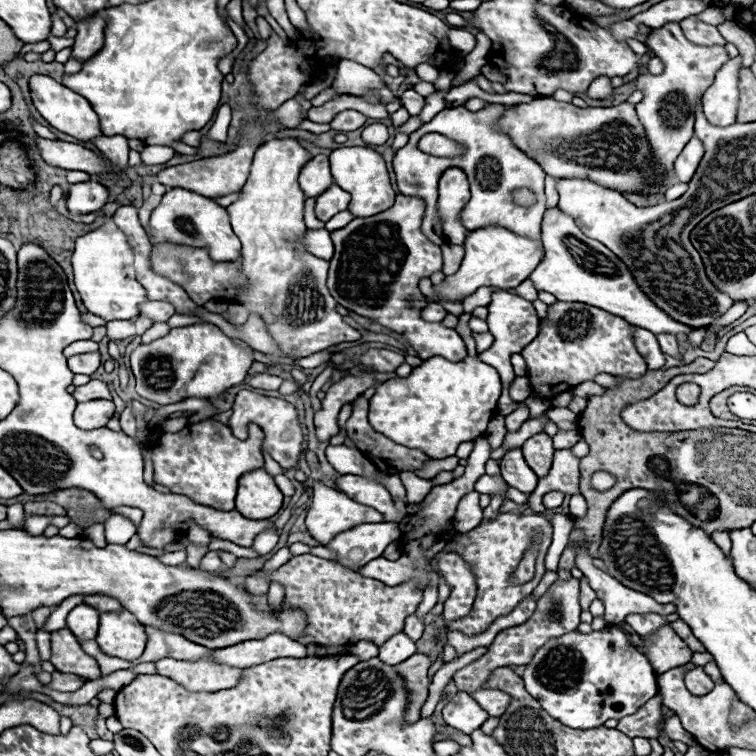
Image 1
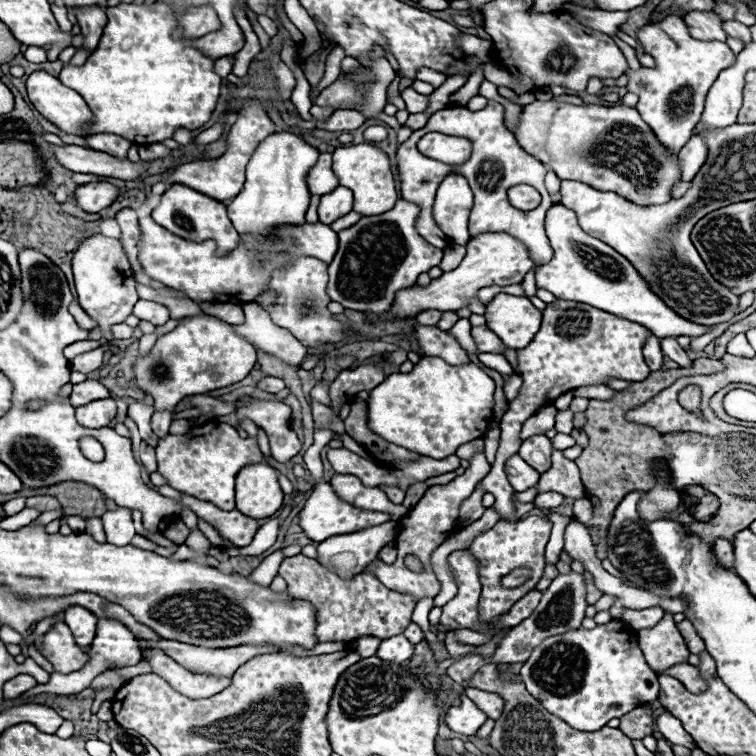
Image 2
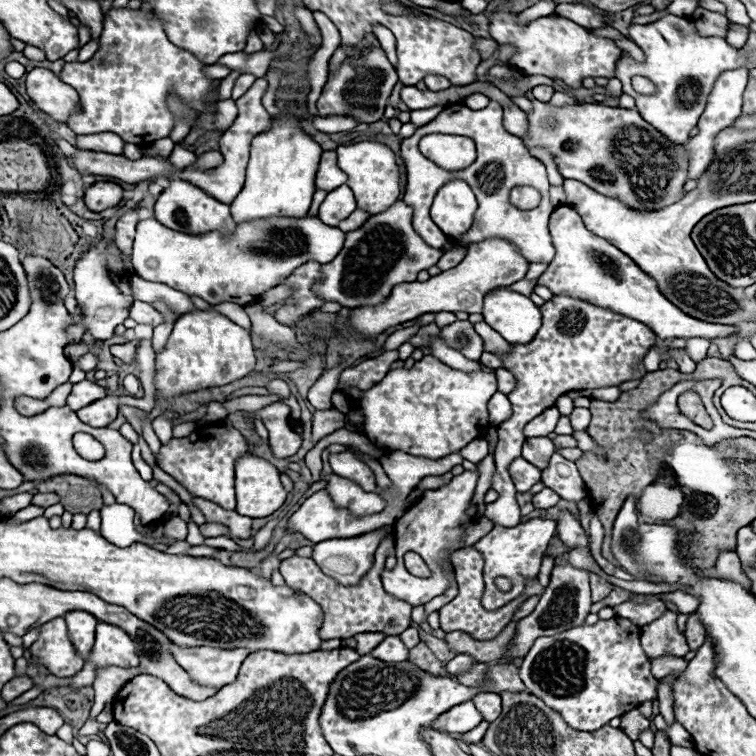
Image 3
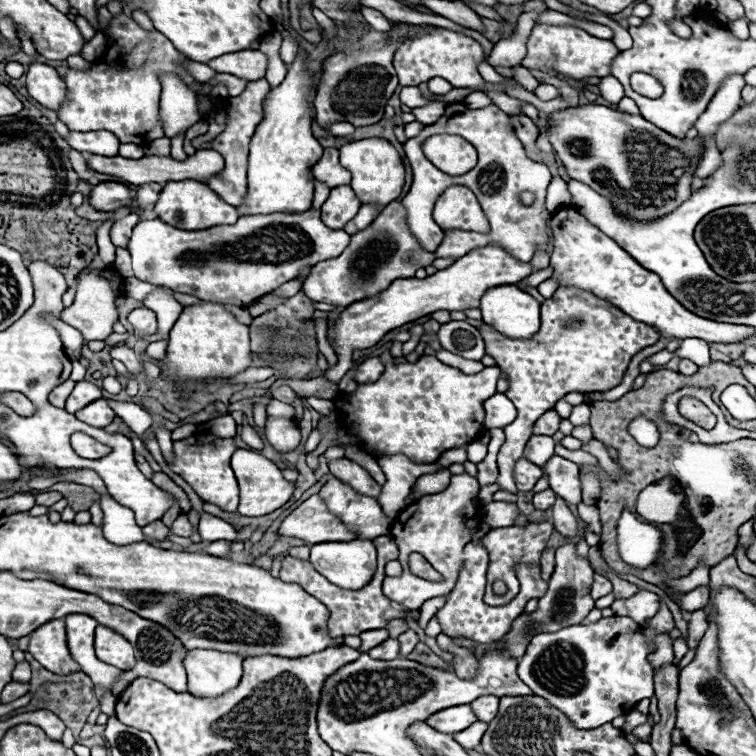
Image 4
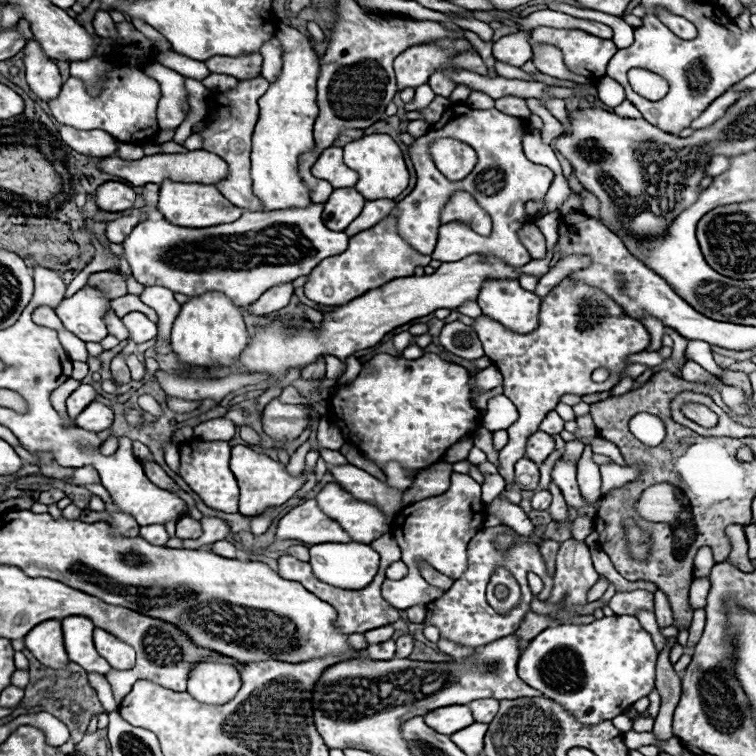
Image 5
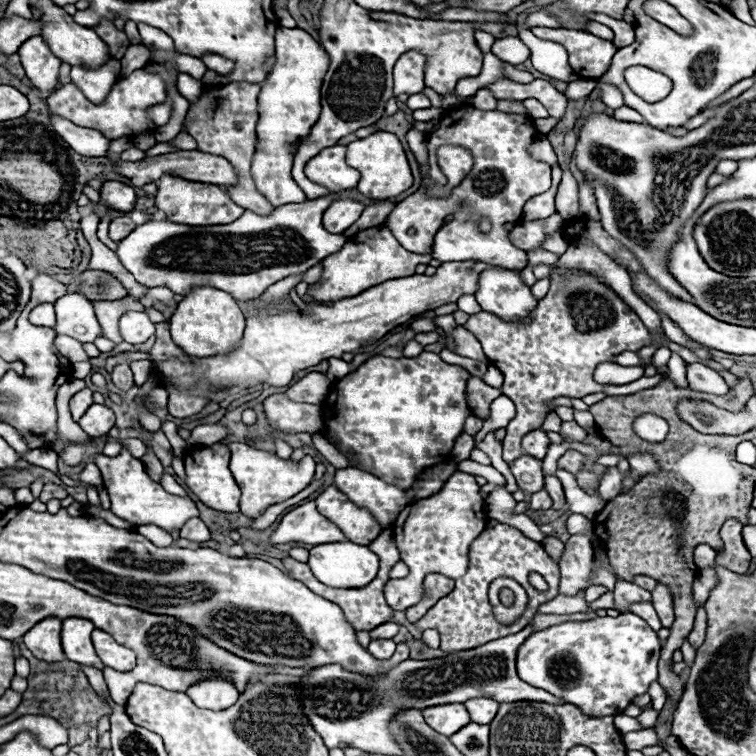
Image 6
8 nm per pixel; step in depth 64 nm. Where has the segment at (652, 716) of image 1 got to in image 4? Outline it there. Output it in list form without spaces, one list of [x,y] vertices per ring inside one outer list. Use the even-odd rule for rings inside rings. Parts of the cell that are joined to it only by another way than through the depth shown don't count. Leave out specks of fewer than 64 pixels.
[[[632,710],[632,712],[628,712],[626,714],[626,720],[624,720],[624,732],[626,734],[632,734],[632,730],[636,728],[636,726],[642,726],[642,724],[646,724],[648,722],[648,716],[644,716],[644,714],[640,714],[638,710]]]

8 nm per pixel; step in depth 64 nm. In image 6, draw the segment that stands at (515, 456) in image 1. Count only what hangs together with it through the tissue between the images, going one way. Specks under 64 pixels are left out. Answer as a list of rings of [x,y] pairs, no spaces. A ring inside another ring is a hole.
[[[524,454],[518,460],[514,460],[510,464],[510,470],[516,478],[516,484],[520,486],[520,490],[524,492],[536,492],[544,486],[544,476],[542,476],[542,462]]]

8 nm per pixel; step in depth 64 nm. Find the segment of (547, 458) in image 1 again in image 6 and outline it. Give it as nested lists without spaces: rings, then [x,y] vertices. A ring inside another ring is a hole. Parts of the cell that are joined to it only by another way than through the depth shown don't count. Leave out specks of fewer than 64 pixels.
[[[534,430],[534,432],[530,432],[530,434],[524,436],[522,446],[524,446],[524,452],[528,456],[534,456],[534,458],[542,460],[546,456],[546,452],[548,452],[550,440],[548,440],[548,436],[546,436],[544,430]]]

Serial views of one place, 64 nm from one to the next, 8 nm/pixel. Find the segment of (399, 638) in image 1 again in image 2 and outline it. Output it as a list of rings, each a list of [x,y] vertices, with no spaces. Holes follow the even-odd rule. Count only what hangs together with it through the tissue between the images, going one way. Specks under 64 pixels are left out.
[[[404,634],[382,640],[382,644],[380,644],[378,652],[376,652],[376,656],[380,660],[394,662],[394,664],[400,664],[400,662],[412,658],[412,654],[414,654],[414,646],[408,642],[408,638]]]

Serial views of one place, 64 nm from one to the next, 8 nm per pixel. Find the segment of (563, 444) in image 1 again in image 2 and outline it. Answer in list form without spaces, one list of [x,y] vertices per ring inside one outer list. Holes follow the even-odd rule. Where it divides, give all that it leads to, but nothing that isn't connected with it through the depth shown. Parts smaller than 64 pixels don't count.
[[[556,434],[552,438],[552,444],[556,450],[566,450],[566,448],[572,448],[576,444],[576,440],[570,434]]]

